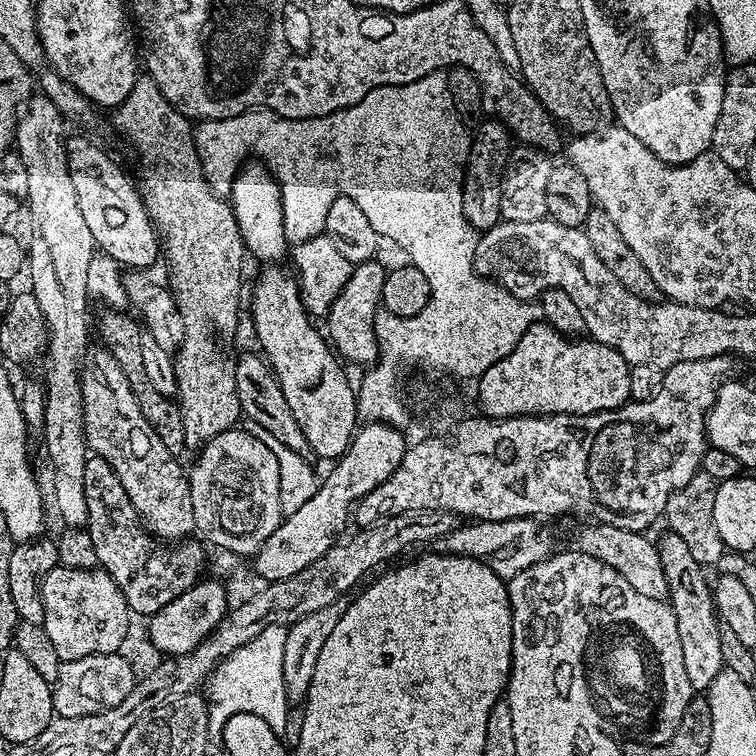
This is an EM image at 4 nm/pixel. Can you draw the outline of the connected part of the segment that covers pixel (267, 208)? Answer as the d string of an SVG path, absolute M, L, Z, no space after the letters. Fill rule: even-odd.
M252 163L241 167L240 171L237 172L236 180L232 183L230 205L232 213L236 215L238 230L244 239L245 249L251 255L253 252L264 264L276 264L283 256L285 259L290 252L288 239L284 237L280 185L276 183L276 177L263 163Z

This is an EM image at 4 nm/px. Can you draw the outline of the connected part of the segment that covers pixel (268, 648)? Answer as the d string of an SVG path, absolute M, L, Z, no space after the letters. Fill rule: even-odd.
M285 625L261 628L258 638L250 638L246 646L238 646L234 654L230 654L214 669L206 681L207 704L214 704L208 706L209 720L214 720L208 724L209 733L223 733L227 720L235 716L247 718L250 714L258 714L260 723L267 724L273 733L287 730L290 711L284 681L287 637L288 628Z

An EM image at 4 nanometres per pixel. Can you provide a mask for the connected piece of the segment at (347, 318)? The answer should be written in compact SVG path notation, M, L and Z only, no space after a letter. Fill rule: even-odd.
M373 258L365 264L353 267L352 277L348 279L346 286L342 286L338 298L334 298L326 317L327 339L349 365L372 364L381 359L378 342L375 340L374 318L376 310L381 307L382 286L386 282L388 272L378 261L379 259Z

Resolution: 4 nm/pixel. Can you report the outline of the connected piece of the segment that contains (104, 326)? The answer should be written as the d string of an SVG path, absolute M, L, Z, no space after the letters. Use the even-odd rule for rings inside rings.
M104 310L100 316L100 336L104 339L103 347L116 359L118 366L122 366L122 374L130 382L134 390L134 398L138 398L138 406L142 406L142 414L146 414L146 422L154 426L154 434L162 438L162 443L166 445L166 450L180 454L185 451L186 430L182 426L182 414L180 404L175 399L167 400L162 393L156 389L154 381L148 377L148 368L144 365L144 342L142 328L135 320L131 320L124 310ZM140 334L142 337L140 337Z

